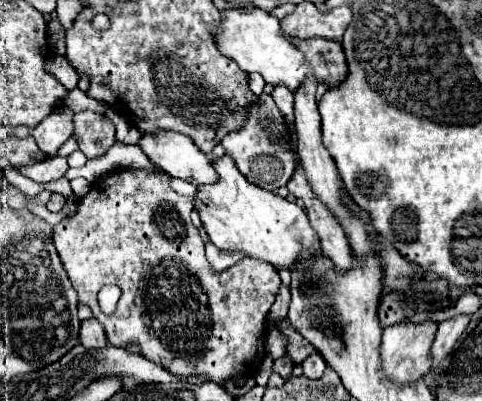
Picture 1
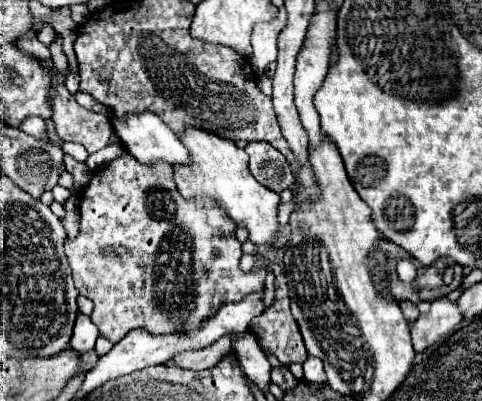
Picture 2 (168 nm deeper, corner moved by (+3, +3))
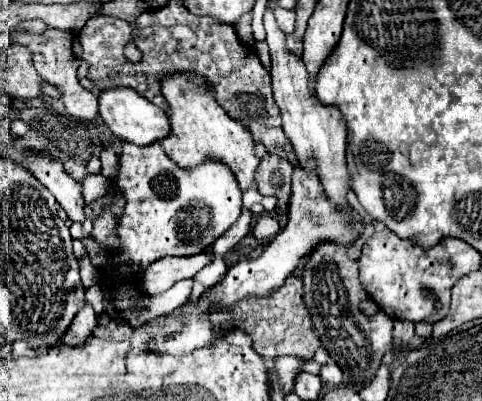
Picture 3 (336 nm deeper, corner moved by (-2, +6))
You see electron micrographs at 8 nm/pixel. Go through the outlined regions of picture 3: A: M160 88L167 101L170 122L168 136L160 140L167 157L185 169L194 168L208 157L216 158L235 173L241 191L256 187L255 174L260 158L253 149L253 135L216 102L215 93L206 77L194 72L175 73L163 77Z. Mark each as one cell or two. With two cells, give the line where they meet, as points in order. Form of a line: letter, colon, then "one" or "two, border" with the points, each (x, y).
A: one

